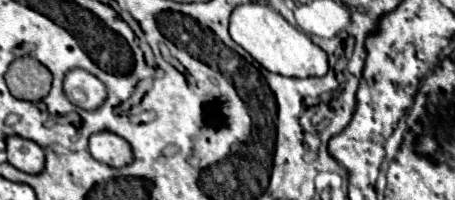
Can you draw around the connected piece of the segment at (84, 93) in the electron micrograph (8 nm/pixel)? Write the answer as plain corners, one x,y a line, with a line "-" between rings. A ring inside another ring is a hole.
70,70
64,78
64,92
82,110
96,110
106,100
104,84
86,70

